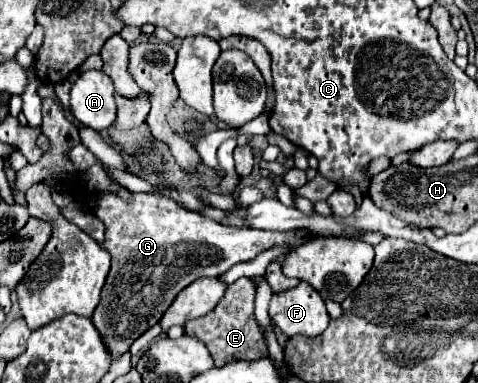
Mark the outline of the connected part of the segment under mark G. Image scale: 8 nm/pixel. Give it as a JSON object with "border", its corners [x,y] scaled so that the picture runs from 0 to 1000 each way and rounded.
{"border":[[[215,501],[203,512],[182,507],[178,517],[195,538],[195,559],[220,587],[220,624],[211,642],[232,663],[232,710],[211,757],[211,789],[190,825],[195,851],[220,888],[224,919],[232,924],[232,945],[257,930],[262,919],[270,919],[274,898],[295,872],[303,872],[316,851],[324,851],[345,820],[345,809],[362,794],[370,768],[383,752],[391,752],[400,736],[408,736],[412,726],[462,721],[483,695],[529,679],[542,658],[559,648],[571,648],[584,637],[609,637],[617,648],[646,627],[642,606],[559,606],[559,601],[533,601],[533,595],[471,590],[462,580],[441,574],[437,564],[379,543],[358,517],[333,517],[316,507],[278,507],[274,527],[262,527],[249,512],[228,501]]]}

